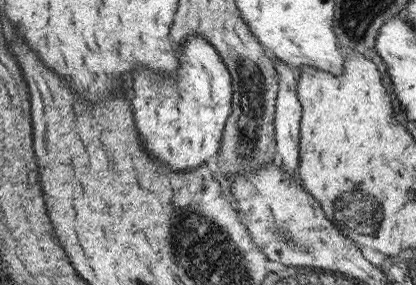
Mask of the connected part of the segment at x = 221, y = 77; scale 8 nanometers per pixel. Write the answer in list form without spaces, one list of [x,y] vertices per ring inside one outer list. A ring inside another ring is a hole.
[[[190,36],[175,50],[175,81],[161,79],[154,71],[138,68],[132,72],[130,84],[134,90],[134,98],[131,98],[133,121],[142,148],[172,173],[190,172],[200,168],[206,158],[214,158],[234,101],[229,72],[206,39]]]

